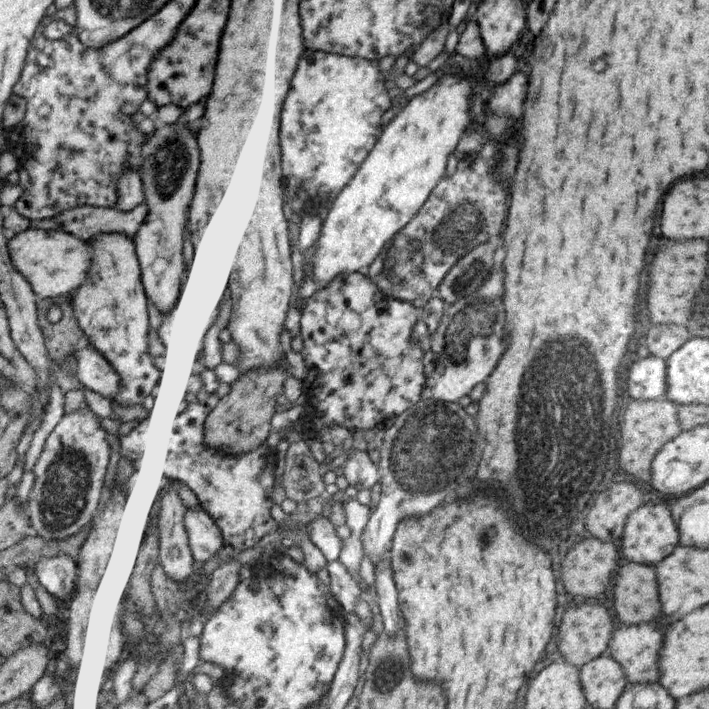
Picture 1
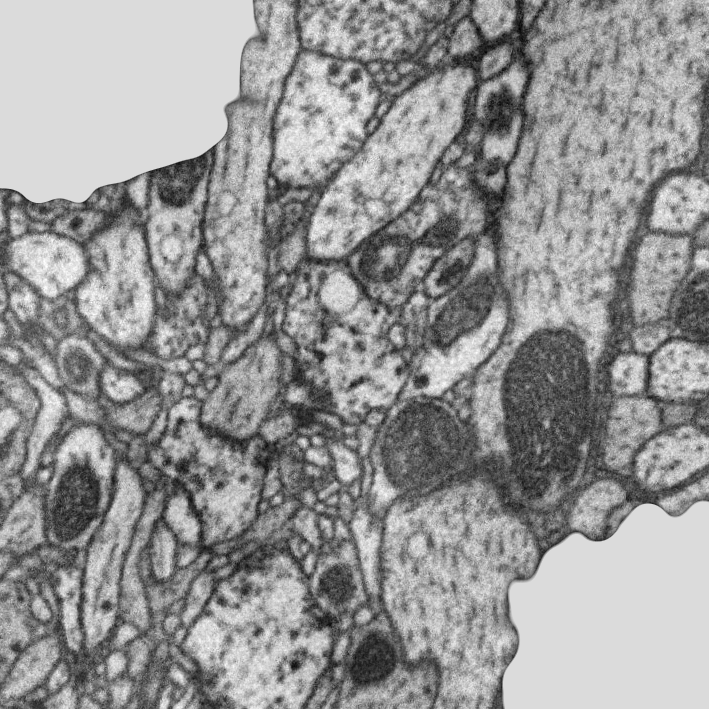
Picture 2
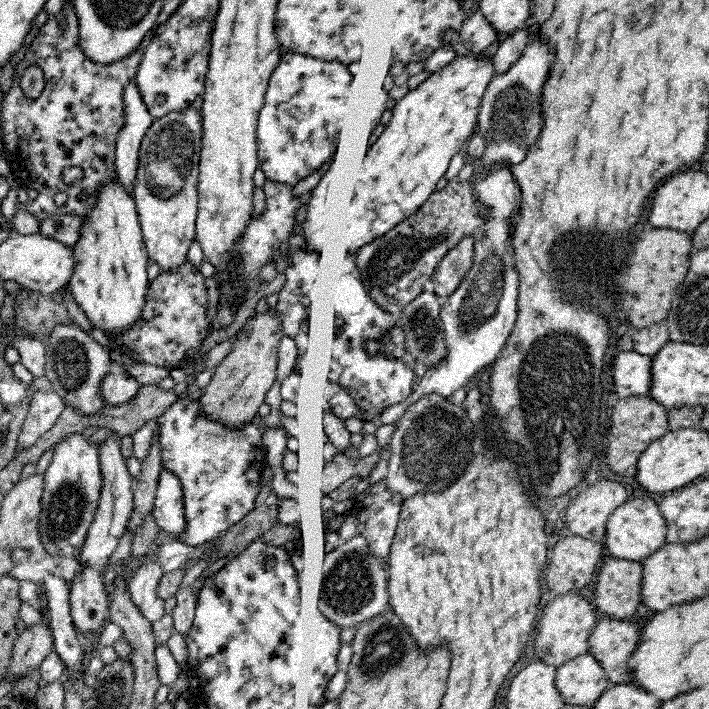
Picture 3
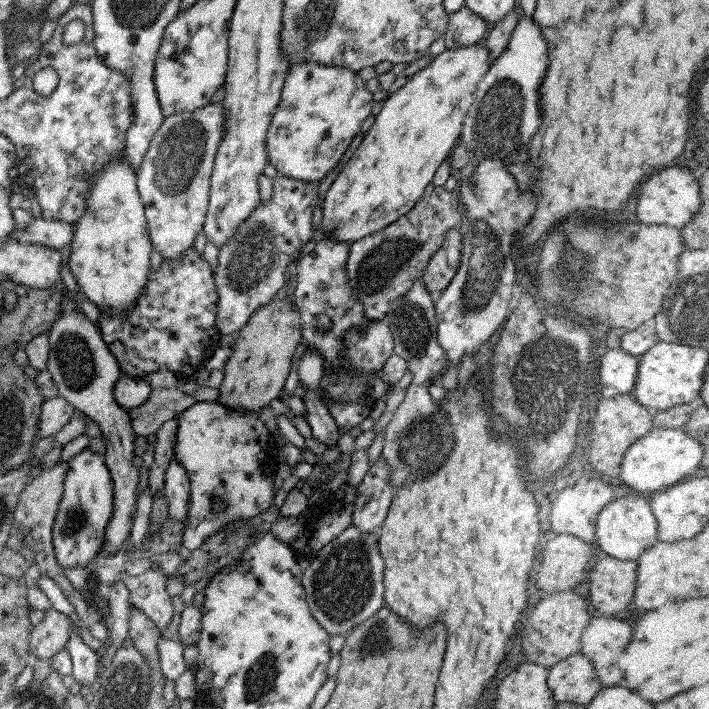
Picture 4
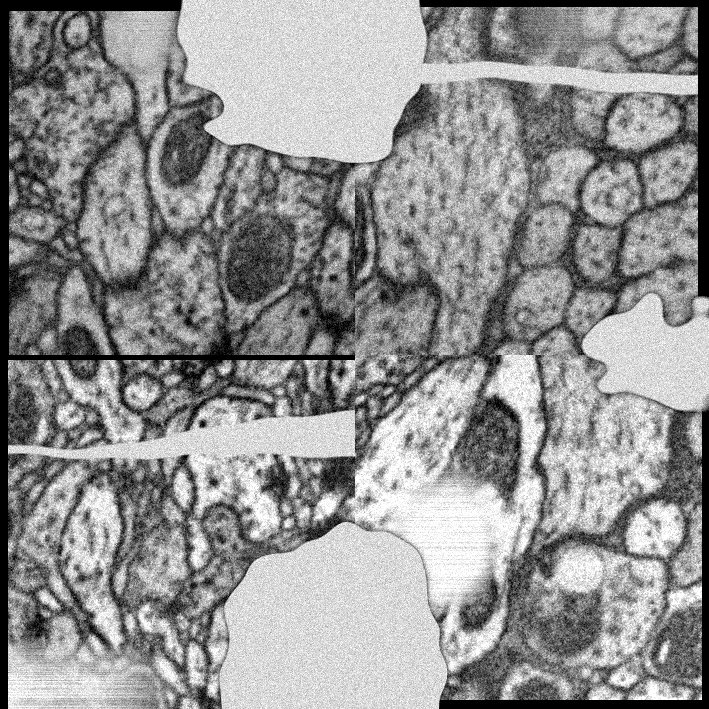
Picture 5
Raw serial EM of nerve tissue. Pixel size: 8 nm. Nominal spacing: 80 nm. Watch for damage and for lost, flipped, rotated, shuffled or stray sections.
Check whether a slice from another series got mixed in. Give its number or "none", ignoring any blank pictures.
none

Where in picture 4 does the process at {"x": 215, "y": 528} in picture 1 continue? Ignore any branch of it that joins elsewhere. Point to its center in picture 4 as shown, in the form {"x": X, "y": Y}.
{"x": 178, "y": 489}

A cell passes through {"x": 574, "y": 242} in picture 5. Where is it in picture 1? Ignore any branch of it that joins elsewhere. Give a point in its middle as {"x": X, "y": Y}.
{"x": 635, "y": 597}

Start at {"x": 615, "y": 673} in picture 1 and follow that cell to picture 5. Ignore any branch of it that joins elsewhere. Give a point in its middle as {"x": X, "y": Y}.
{"x": 556, "y": 352}

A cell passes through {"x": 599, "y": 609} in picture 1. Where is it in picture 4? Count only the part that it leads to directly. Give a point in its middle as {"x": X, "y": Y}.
{"x": 553, "y": 632}

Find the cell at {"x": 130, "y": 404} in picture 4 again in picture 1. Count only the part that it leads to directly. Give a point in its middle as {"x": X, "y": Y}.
{"x": 97, "y": 374}

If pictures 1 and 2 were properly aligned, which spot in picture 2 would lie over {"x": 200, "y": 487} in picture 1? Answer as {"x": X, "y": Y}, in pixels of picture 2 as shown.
{"x": 190, "y": 485}

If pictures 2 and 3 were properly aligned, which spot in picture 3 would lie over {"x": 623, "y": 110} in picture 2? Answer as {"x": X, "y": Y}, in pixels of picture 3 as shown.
{"x": 636, "y": 112}

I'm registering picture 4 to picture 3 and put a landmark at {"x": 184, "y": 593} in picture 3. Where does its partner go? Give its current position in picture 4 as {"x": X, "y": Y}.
{"x": 191, "y": 594}

